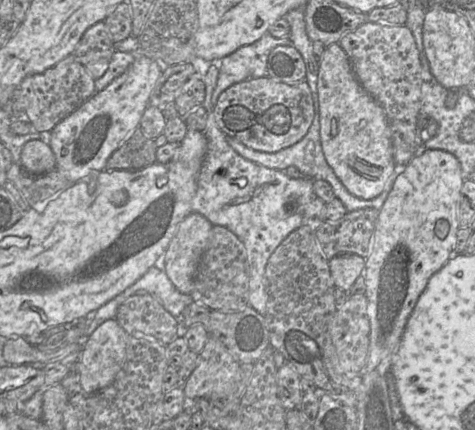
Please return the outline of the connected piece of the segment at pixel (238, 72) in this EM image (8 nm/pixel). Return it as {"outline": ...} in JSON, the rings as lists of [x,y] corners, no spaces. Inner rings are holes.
{"outline":[[[268,32],[252,44],[242,46],[225,56],[218,64],[218,78],[211,95],[214,107],[219,95],[235,83],[253,78],[267,77],[267,60],[270,52],[277,46],[293,46],[289,37],[275,38]]]}

